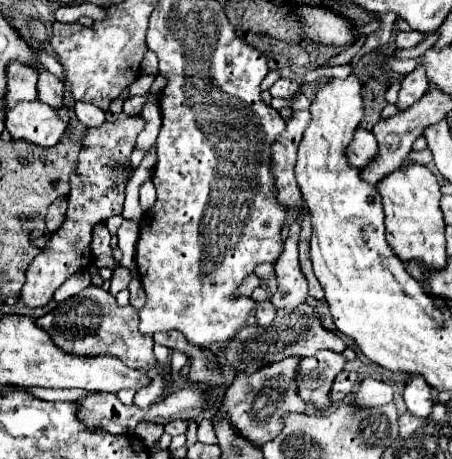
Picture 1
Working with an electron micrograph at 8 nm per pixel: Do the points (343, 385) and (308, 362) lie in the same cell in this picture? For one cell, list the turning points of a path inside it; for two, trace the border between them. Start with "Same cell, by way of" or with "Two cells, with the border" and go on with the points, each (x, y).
Two cells, with the border (331, 406), (328, 394), (330, 388), (332, 387), (333, 381), (341, 371), (344, 371), (348, 368)

